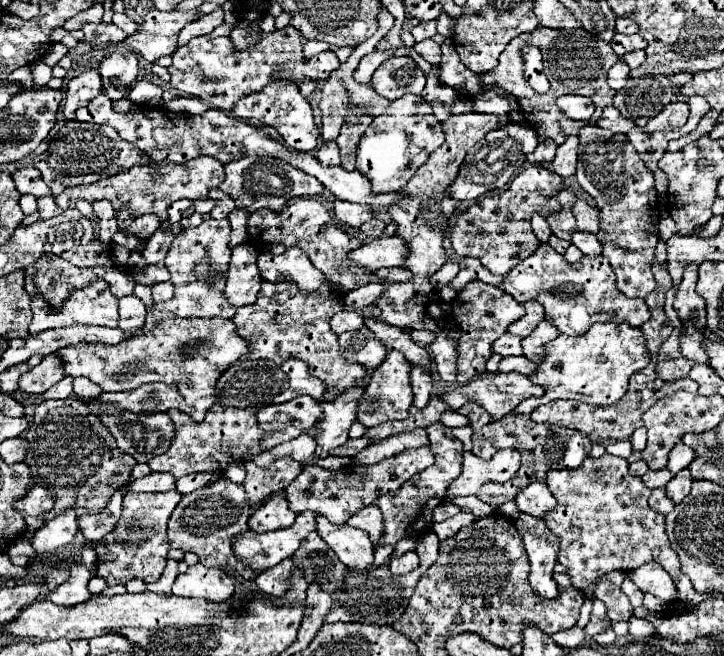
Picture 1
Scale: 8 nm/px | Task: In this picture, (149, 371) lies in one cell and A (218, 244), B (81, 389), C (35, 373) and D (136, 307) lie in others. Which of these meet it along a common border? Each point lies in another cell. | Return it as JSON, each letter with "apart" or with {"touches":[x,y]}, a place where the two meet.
{"A":{"touches":[189,317]},"B":{"touches":[91,380]},"C":{"touches":[62,363]},"D":{"touches":[143,323]}}

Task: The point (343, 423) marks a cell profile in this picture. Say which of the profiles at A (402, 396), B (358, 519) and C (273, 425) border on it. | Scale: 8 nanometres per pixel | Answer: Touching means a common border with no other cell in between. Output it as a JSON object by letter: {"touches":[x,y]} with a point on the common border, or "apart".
{"A":{"touches":[362,395]},"B":"apart","C":{"touches":[319,415]}}

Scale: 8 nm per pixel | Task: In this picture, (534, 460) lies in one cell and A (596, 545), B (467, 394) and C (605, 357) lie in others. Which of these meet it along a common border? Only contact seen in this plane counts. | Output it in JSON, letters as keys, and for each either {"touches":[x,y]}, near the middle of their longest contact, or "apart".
{"A":{"touches":[565,469]},"B":{"touches":[502,417]},"C":{"touches":[520,414]}}

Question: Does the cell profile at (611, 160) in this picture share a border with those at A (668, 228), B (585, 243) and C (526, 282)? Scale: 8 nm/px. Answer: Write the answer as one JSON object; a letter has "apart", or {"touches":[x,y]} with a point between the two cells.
{"A":{"touches":[657,228]},"B":{"touches":[600,243]},"C":{"touches":[615,280]}}

